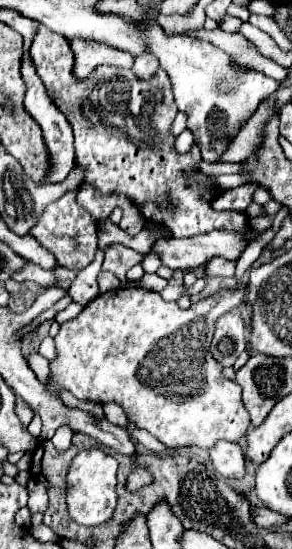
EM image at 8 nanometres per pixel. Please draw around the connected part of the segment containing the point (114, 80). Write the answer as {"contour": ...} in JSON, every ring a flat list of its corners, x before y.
{"contour":[[39,25,29,53,49,97,73,127,75,163,85,171,81,183,91,183,99,193,123,193,137,203,147,221,167,227,173,237,193,237,213,229,245,231,249,227,243,213,213,211,211,203,201,201,201,193,213,189,213,183,197,185,187,179,189,173,195,173,191,167,201,161,201,155,197,145,185,155,173,149,175,139,169,135,169,127,177,115,177,105,171,87,165,85,169,77,163,69,158,69,158,79,141,81,133,71,101,65,89,79,77,81,73,79,73,51,67,39,45,25]]}

